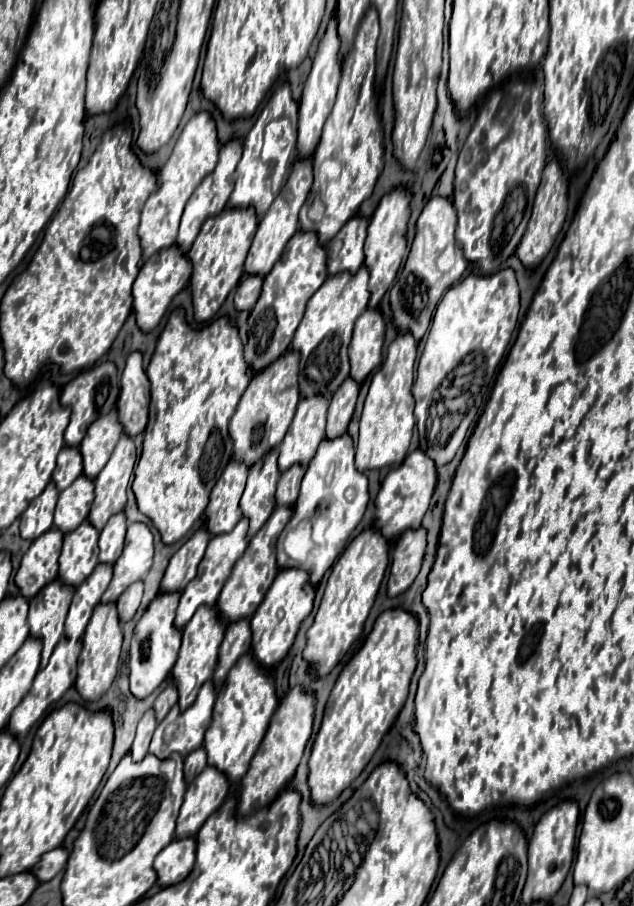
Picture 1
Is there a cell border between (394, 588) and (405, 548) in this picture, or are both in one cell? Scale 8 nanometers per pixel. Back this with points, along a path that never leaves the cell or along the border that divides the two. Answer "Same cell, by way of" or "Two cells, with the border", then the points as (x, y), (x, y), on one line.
Same cell, by way of (401, 570)

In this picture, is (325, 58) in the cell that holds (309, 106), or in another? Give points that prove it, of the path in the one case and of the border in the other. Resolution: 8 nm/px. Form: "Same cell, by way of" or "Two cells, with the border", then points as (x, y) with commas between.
Same cell, by way of (315, 75)

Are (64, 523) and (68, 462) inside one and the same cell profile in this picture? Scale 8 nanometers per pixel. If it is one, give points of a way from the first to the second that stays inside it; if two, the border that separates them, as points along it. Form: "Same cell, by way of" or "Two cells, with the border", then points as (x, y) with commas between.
Two cells, with the border (59, 492), (62, 492), (64, 491), (64, 489), (67, 489), (80, 475), (83, 474)

